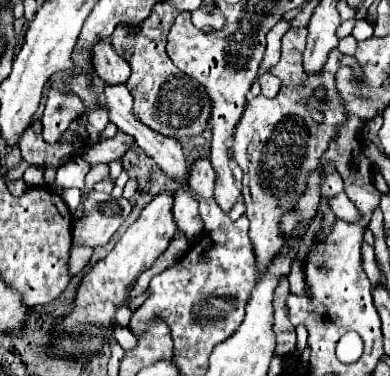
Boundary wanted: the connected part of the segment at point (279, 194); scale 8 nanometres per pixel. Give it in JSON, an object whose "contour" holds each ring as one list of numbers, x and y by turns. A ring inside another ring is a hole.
{"contour":[[305,27,289,29,289,33,285,33,281,41,281,59,275,67,271,67,271,73,281,81,281,91,273,99,261,95,247,103,231,147,235,161,243,169,243,203,251,221,249,239,253,245,259,277,267,271,285,243,285,235,279,229,281,217,287,211,293,211,297,199,307,191,309,175,319,169,319,159,327,151,329,143,337,137,341,123,349,119,345,103,335,87,335,73,339,67,345,67,349,63,349,57,339,49,333,49,319,73,307,73,301,59,307,43,307,33,309,31],[319,85,327,89,327,103,319,103,313,97,313,89],[309,107,317,109,323,115,321,123,313,121]]}

